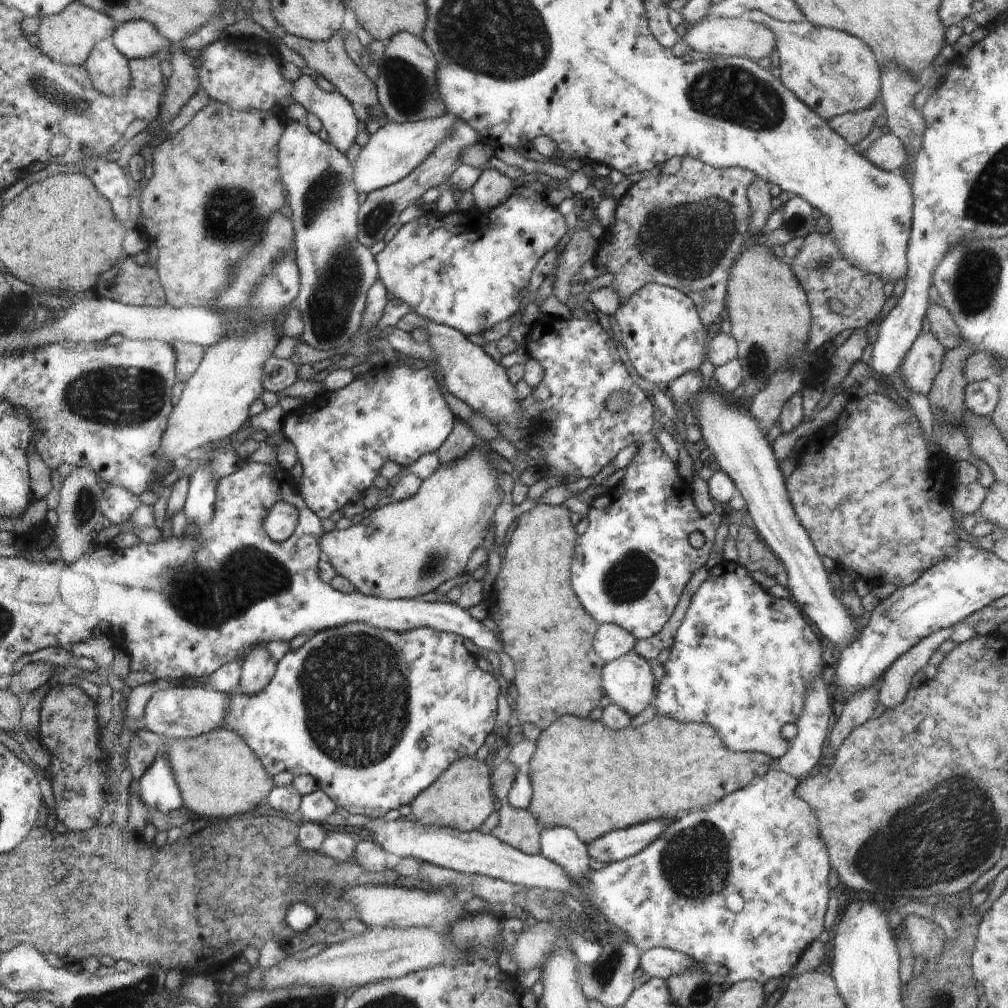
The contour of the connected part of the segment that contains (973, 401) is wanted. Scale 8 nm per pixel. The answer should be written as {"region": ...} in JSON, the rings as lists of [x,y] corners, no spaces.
{"region":[[[979,380],[965,388],[965,405],[974,416],[990,417],[999,401],[997,381]]]}

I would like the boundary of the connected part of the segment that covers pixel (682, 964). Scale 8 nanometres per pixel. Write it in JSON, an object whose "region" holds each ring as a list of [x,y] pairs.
{"region":[[[664,947],[648,949],[639,958],[639,967],[644,973],[664,980],[693,969],[696,963],[698,962],[691,956]]]}

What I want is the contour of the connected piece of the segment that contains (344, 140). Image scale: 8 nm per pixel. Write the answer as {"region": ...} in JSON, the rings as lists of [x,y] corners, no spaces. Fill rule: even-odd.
{"region":[[[300,75],[294,82],[294,102],[304,104],[312,111],[327,130],[329,142],[344,153],[357,136],[359,119],[352,105],[338,91],[323,91],[310,75]]]}

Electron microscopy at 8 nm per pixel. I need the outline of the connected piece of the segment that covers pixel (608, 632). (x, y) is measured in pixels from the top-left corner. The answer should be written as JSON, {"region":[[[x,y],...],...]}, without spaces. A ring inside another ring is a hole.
{"region":[[[600,623],[598,635],[594,638],[595,650],[605,663],[630,653],[635,644],[636,638],[631,631],[612,623]]]}

